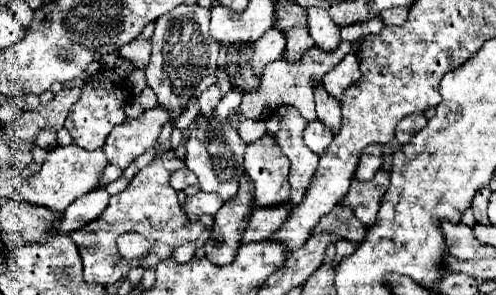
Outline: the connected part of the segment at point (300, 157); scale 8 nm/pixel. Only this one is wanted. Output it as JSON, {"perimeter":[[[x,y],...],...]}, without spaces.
{"perimeter":[[[287,107],[287,113],[281,117],[281,127],[275,133],[275,139],[281,147],[281,153],[291,161],[289,183],[291,183],[291,203],[297,205],[301,195],[305,195],[315,169],[317,169],[317,153],[313,153],[301,137],[301,131],[307,127],[307,121],[301,117],[299,109]]]}

